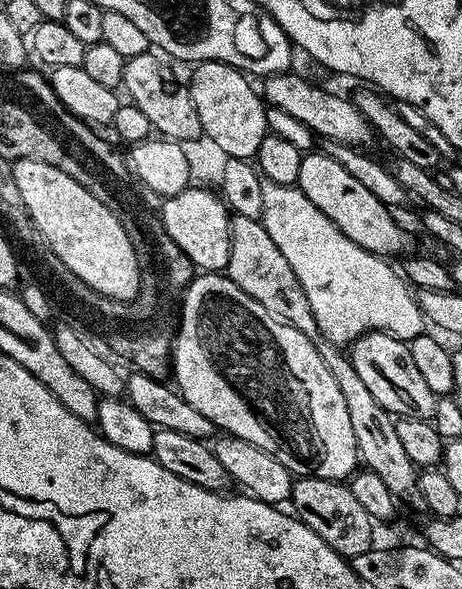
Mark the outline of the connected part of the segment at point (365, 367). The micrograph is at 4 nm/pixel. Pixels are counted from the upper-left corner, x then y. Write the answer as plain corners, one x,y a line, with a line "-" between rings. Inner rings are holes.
369,332
361,334
350,346
350,361
354,372
366,383
370,396
382,404
382,408
397,419
422,418
431,420
436,415
437,395
430,392
426,380
414,365
408,351
408,342
393,334

